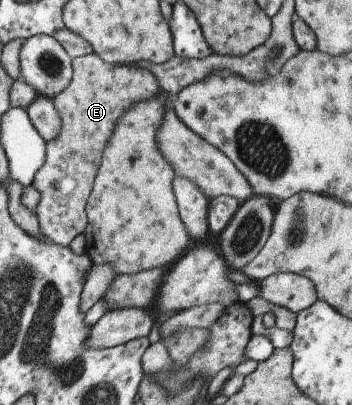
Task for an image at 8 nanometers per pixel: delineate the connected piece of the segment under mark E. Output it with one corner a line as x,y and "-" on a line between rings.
95,52
72,59
72,69
72,79
67,88
52,98
62,120
61,132
55,140
46,142
45,162
32,180
32,185
40,192
40,201
35,213
42,233
51,243
62,247
67,247
77,235
83,234
87,226
86,204
102,161
104,148
109,138
112,138
119,118
132,105
153,99
162,92
152,72
137,65
107,63

